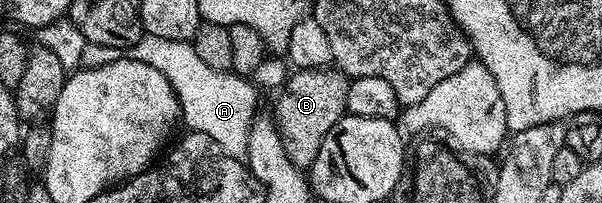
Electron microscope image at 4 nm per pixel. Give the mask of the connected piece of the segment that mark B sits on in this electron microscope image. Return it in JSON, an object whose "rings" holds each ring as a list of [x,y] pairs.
{"rings":[[[302,68],[293,71],[279,89],[274,123],[286,150],[286,158],[301,170],[311,169],[318,150],[330,130],[346,114],[348,80],[339,70]]]}

